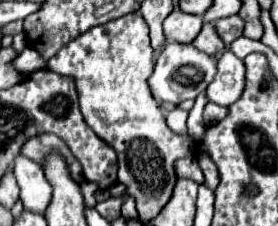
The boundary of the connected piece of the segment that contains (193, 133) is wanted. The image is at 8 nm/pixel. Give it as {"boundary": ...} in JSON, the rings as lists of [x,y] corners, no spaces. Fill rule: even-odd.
{"boundary":[[[205,91],[200,93],[195,100],[195,104],[191,111],[189,112],[187,118],[187,129],[188,134],[192,137],[195,142],[200,142],[207,126],[203,121],[203,110],[205,105],[208,103],[208,99],[206,97]]]}

